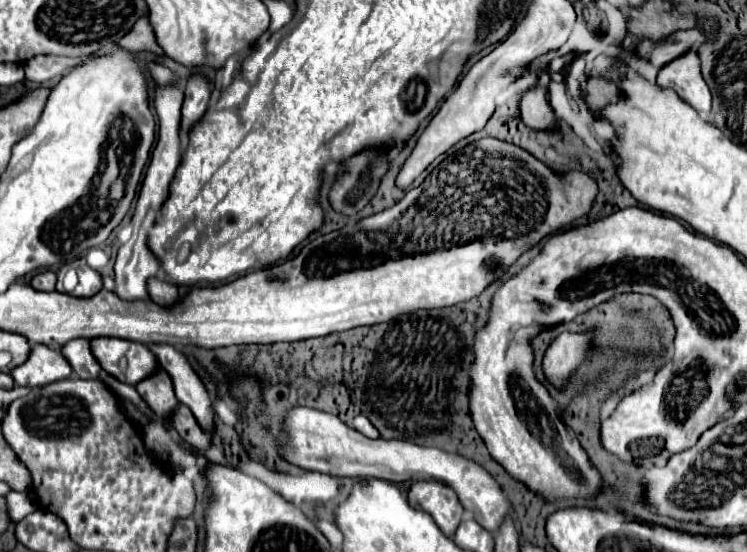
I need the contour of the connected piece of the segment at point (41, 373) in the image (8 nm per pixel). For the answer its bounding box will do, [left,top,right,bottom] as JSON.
[11,344,71,386]

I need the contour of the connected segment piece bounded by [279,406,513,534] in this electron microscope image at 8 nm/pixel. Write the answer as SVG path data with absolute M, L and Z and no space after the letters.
M293 408L287 414L285 420L285 434L279 438L281 454L291 462L297 464L305 470L313 470L313 472L323 472L323 474L331 474L331 476L359 476L359 478L381 478L381 480L389 480L389 482L405 482L405 480L437 480L447 484L449 488L455 490L459 502L463 504L465 510L473 512L473 518L491 534L495 534L495 530L499 530L499 522L503 522L503 518L507 518L507 514L513 516L513 506L511 502L505 498L501 486L497 484L497 480L477 462L463 458L459 454L453 452L445 452L439 448L425 448L425 446L417 446L413 442L405 442L405 440L385 440L385 438L377 438L371 440L365 434L357 432L355 428L347 426L345 422L341 422L337 416L327 414L327 412L319 412L313 408Z

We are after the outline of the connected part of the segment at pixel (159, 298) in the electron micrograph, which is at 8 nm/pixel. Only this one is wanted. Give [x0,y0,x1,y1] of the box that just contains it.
[147,278,179,306]

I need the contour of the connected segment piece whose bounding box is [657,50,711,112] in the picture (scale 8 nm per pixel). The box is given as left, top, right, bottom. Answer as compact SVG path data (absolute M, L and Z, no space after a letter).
M695 50L685 58L675 58L671 66L663 66L657 74L657 84L673 88L697 112L711 112L711 92L699 70L699 56Z

